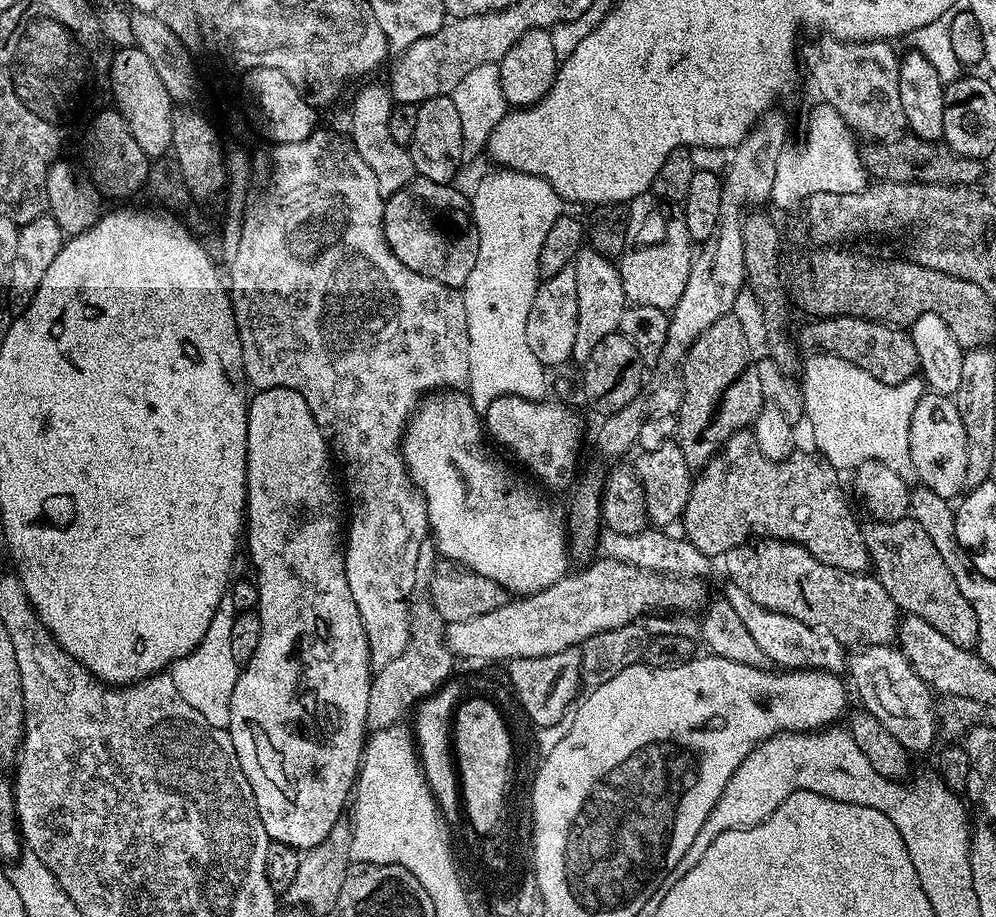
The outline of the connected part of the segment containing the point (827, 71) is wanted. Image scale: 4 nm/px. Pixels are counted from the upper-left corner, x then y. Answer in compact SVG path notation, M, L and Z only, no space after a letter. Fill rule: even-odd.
M820 38L813 44L803 45L802 64L808 67L812 75L812 84L820 91L819 99L828 103L849 129L857 137L867 138L872 142L883 142L899 137L905 131L904 115L902 114L902 98L898 95L898 74L900 73L900 56L892 49L893 45L886 40L833 40Z

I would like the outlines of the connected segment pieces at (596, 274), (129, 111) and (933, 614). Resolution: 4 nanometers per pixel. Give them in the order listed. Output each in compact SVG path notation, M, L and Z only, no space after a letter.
M591 246L580 249L570 267L578 282L578 334L574 340L572 360L583 362L590 358L590 350L609 334L617 331L626 307L620 269L609 257L603 256Z
M121 47L116 53L110 60L111 99L116 99L115 107L128 123L130 134L134 134L134 142L138 142L150 158L163 157L172 146L172 96L166 86L162 86L162 78L158 78L150 58L142 54L140 47Z
M911 518L882 520L869 523L869 525L864 528L864 541L868 547L871 571L876 579L882 582L882 586L886 586L886 594L890 594L890 598L894 598L896 607L900 609L901 613L917 616L930 622L930 626L934 626L934 630L938 630L938 634L950 638L950 642L954 642L954 646L969 650L975 649L978 638L978 618L974 618L974 610L970 606L970 602L966 602L966 598L962 598L962 594L954 582L954 574L950 574L946 562L942 562L942 554L938 554L938 549L934 547L931 538L926 535L926 530L922 530L922 526L918 526L918 522Z

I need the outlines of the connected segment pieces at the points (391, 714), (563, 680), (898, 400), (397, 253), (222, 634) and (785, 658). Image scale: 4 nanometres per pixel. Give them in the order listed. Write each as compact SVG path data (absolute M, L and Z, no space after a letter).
M425 542L422 550L418 550L418 566L414 570L414 586L408 599L408 623L412 625L412 633L408 639L406 650L394 658L386 666L382 666L372 677L370 686L370 702L366 706L368 728L389 728L390 725L403 721L404 715L417 707L419 701L435 692L453 675L454 657L444 640L444 619L434 610L434 602L430 598L430 582L432 569L436 567L438 553L435 543Z
M579 647L567 648L558 654L546 654L542 658L518 658L511 661L507 668L507 683L519 707L532 719L537 729L558 723L568 714L577 699L576 691L582 688Z
M819 350L809 356L812 357L809 360L807 357L802 364L802 412L806 420L808 416L819 455L837 470L852 470L857 464L877 460L890 466L890 470L908 485L915 485L916 472L912 469L908 439L914 406L918 406L926 391L923 379L883 384L878 378L866 374L866 370L854 366L854 362L846 362L846 358Z
M416 178L413 179L411 184L407 184L402 190L395 192L393 196L387 197L384 201L384 233L394 258L398 258L398 262L402 262L402 266L410 266L410 270L414 270L426 278L434 278L434 282L442 282L447 288L463 289L466 278L470 278L470 270L474 270L474 262L478 262L478 230L472 217L472 205L469 197L467 195L463 196L452 184L439 184L423 178Z
M223 596L210 622L210 630L206 630L200 645L170 668L174 686L178 686L178 694L182 694L182 698L186 698L186 702L190 702L190 706L194 706L194 710L206 718L211 728L227 728L230 722L230 694L234 694L238 675L234 654L230 654L230 626L234 626L236 613L230 596Z
M733 583L727 585L726 598L738 618L742 618L746 631L758 642L762 649L765 661L772 660L780 670L807 670L809 672L835 672L843 673L846 668L846 648L834 634L830 634L825 628L815 628L798 618L790 618L781 612L766 610L746 594L746 590L738 590Z

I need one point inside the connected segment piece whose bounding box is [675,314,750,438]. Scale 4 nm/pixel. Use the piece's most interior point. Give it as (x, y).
(713, 360)

